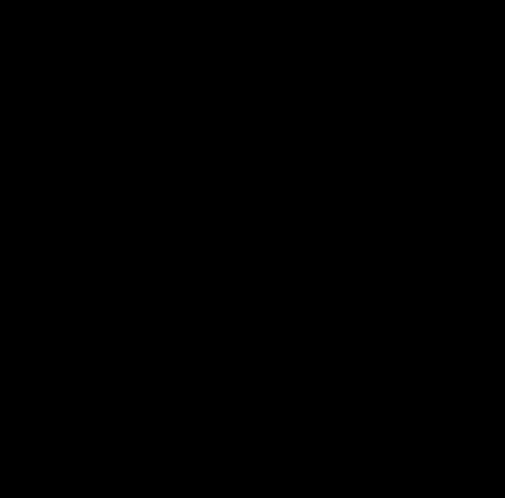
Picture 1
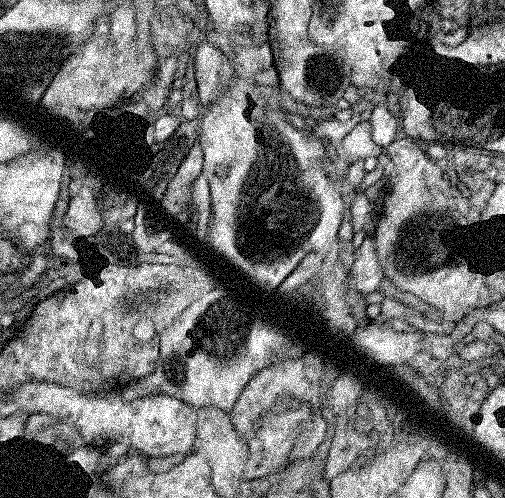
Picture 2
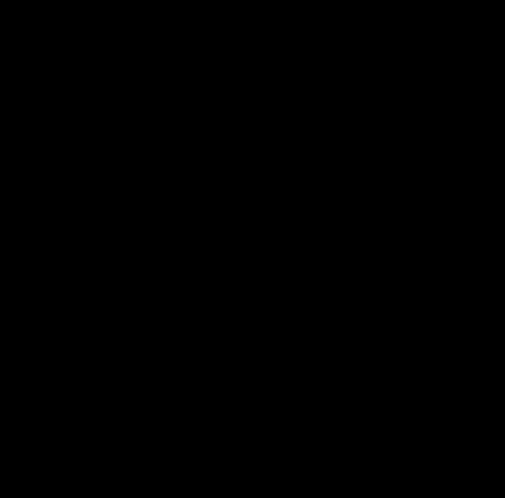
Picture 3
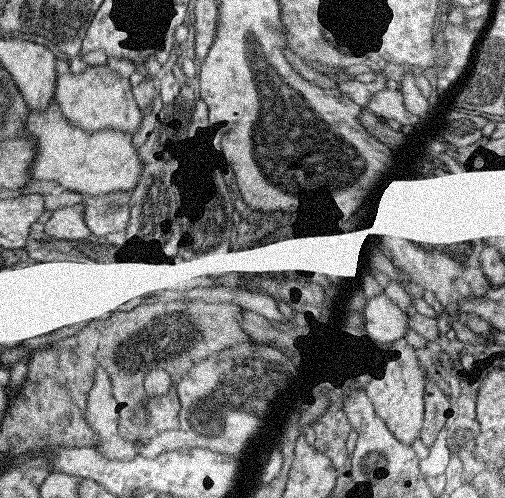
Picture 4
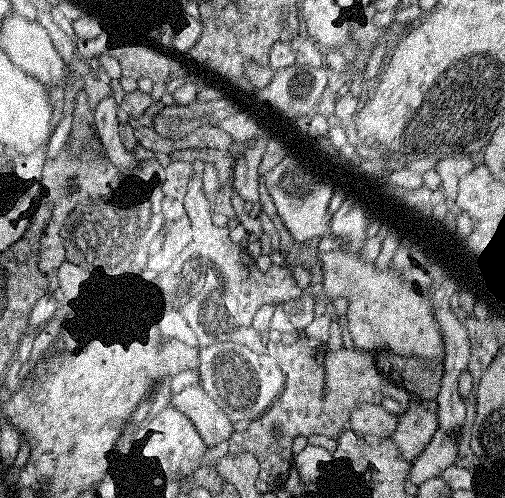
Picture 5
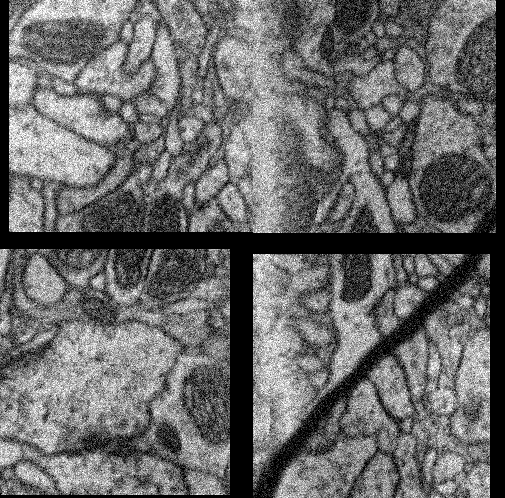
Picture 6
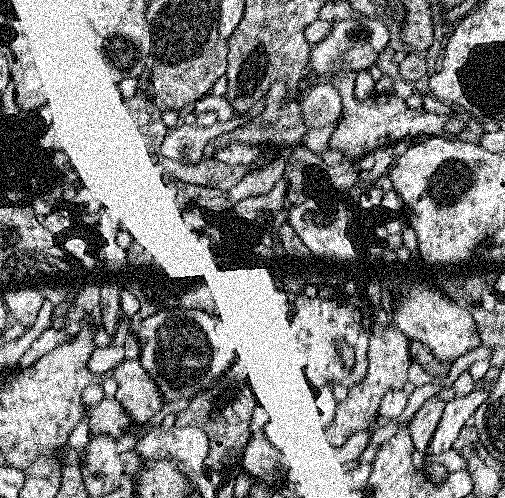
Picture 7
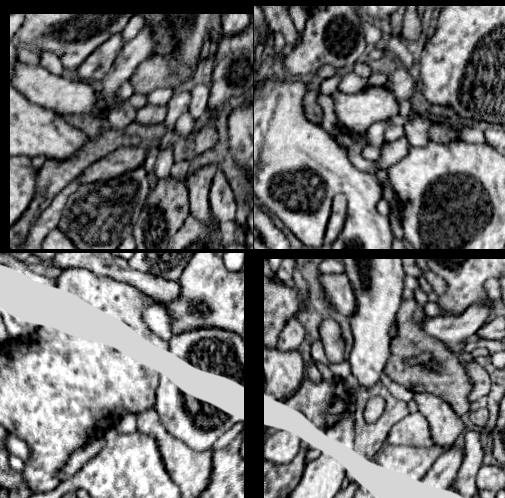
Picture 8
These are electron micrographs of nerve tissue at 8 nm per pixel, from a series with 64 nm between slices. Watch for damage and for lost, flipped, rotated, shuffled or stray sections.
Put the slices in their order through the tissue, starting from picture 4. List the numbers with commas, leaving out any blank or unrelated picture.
4, 2, 6, 8, 5, 7

